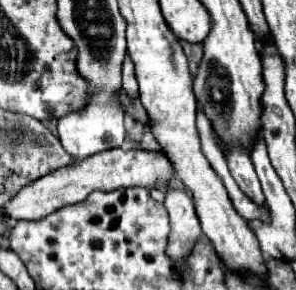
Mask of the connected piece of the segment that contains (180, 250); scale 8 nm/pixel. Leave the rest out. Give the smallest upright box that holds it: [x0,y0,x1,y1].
[164,186,202,266]

